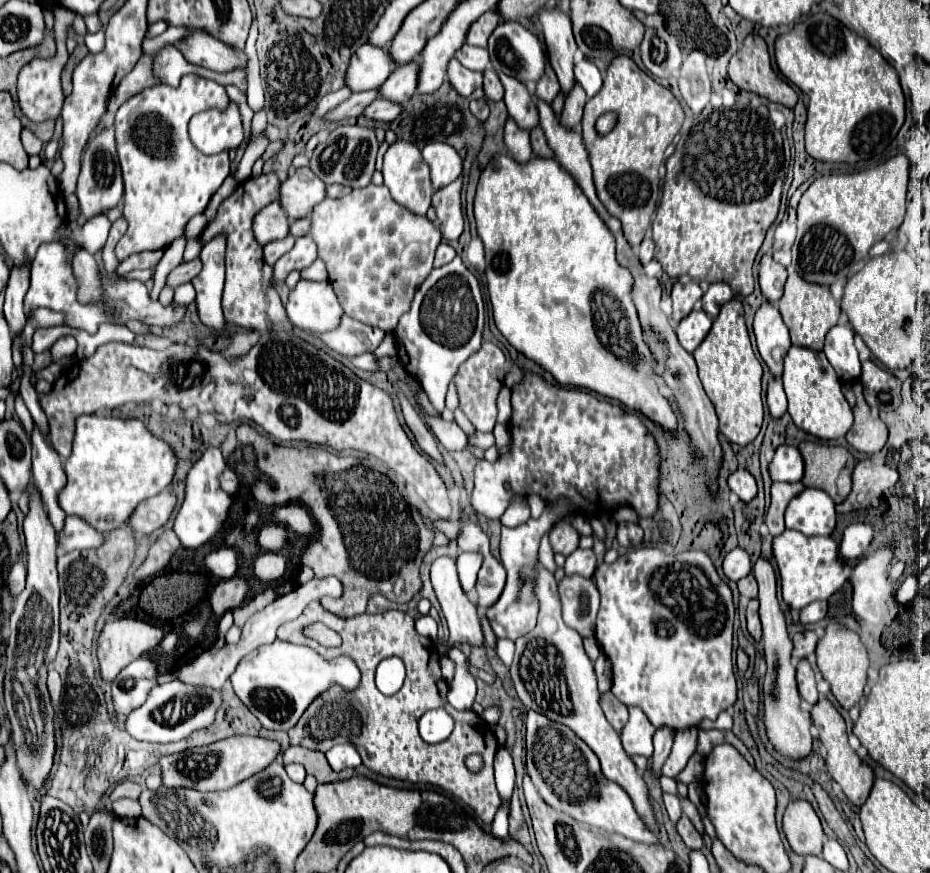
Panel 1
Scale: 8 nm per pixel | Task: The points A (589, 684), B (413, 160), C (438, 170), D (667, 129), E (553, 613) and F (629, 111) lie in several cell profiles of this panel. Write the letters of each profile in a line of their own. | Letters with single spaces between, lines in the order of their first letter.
A E
B
C
D F

